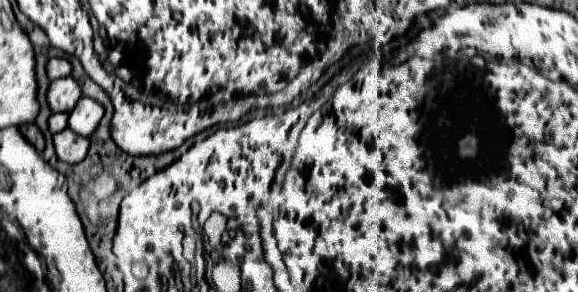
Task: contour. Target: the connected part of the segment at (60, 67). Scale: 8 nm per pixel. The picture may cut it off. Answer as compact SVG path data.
M50 58L48 64L46 64L48 80L56 80L56 78L70 76L70 72L72 72L72 66L70 66L68 60L64 60L64 58Z

